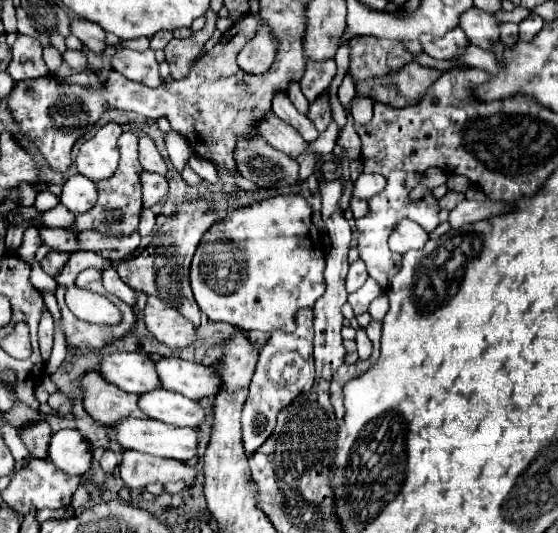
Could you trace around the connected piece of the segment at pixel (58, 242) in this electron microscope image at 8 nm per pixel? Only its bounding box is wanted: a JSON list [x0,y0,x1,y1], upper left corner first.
[35,228,78,262]

